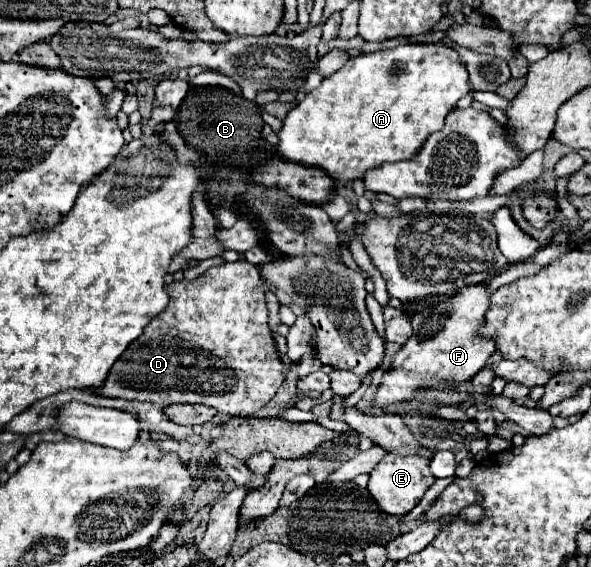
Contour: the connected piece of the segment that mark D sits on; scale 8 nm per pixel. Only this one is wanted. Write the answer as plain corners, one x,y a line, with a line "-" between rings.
244,259
210,267
196,279
182,279
166,285
170,305
150,321
136,341
112,365
106,383
86,389
100,397
118,397
128,401
150,401
160,407
172,403
200,403
230,415
250,417
258,413
284,383
284,363
276,353
276,343
268,327
268,309
264,289
256,267

